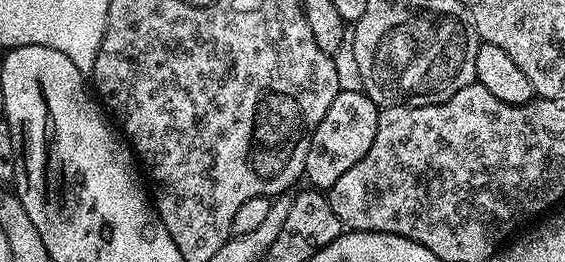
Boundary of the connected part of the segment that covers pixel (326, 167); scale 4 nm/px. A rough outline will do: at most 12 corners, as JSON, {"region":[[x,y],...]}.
{"region":[[337,93],[303,176],[328,190],[375,142],[377,104]]}

